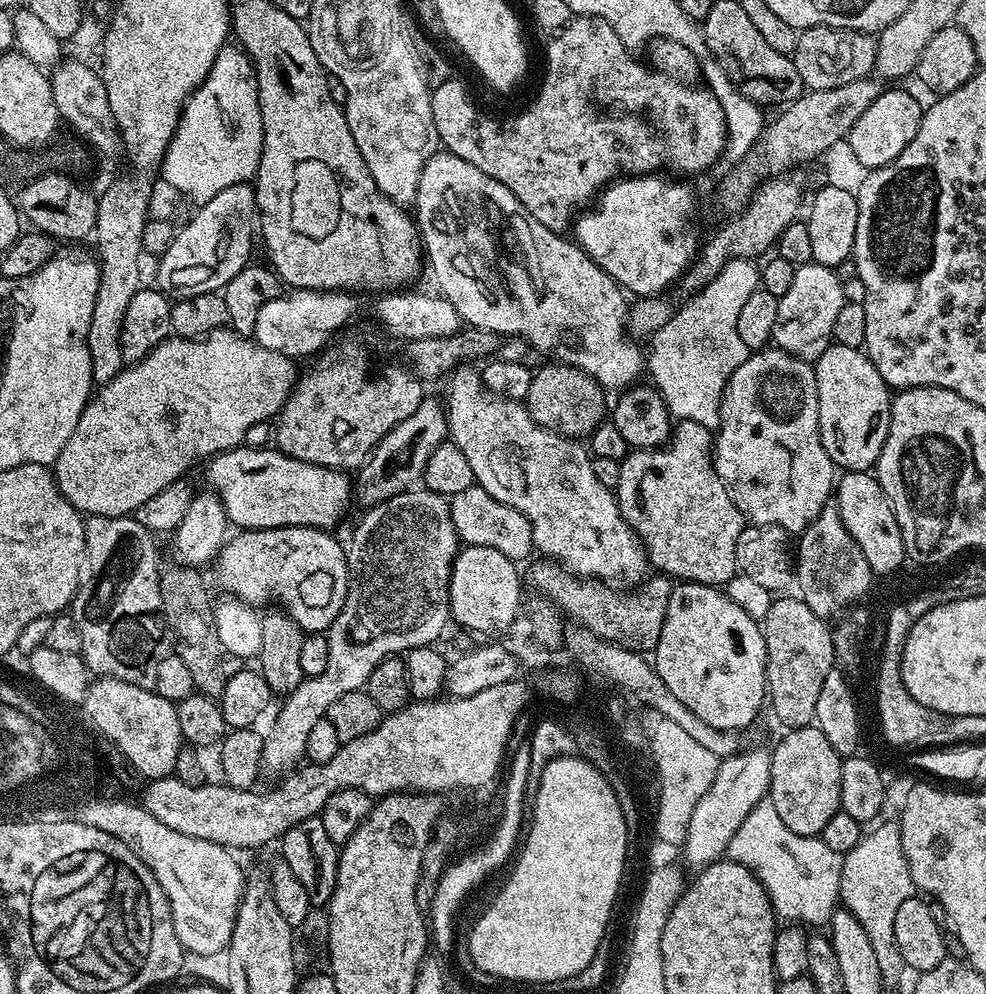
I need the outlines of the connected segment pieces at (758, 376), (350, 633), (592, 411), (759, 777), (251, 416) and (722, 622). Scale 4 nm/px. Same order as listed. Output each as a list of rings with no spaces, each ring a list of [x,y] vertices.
[[[765,346],[749,354],[746,360],[730,374],[721,398],[720,425],[714,432],[712,465],[716,468],[722,486],[726,486],[726,494],[730,494],[734,506],[738,506],[740,513],[753,525],[784,527],[791,534],[799,534],[804,531],[806,526],[810,526],[810,522],[814,522],[814,518],[818,518],[818,514],[824,505],[829,503],[830,497],[833,495],[834,485],[838,480],[838,469],[832,463],[830,454],[826,454],[826,446],[822,446],[818,426],[818,382],[815,367],[809,361],[802,359],[800,355],[784,352],[777,346]]]
[[[409,490],[398,494],[394,498],[390,498],[386,502],[374,505],[373,508],[367,509],[363,513],[364,517],[356,524],[356,529],[352,532],[352,541],[347,541],[346,555],[348,558],[348,593],[344,599],[342,610],[338,614],[338,618],[334,618],[334,622],[328,627],[326,633],[328,637],[328,649],[326,650],[326,670],[322,670],[322,674],[307,677],[304,681],[290,693],[283,697],[284,705],[280,708],[280,713],[276,716],[276,721],[272,724],[272,729],[266,732],[264,736],[264,749],[260,755],[260,763],[263,771],[280,772],[284,774],[293,766],[299,765],[305,759],[304,751],[306,750],[306,737],[310,735],[310,730],[319,720],[325,719],[328,715],[328,707],[338,698],[342,698],[342,694],[350,694],[351,692],[361,691],[367,685],[370,674],[374,674],[374,666],[378,666],[383,660],[389,656],[400,656],[406,654],[412,648],[423,648],[432,646],[437,643],[436,639],[444,632],[444,627],[450,624],[450,613],[448,611],[448,583],[450,582],[450,574],[452,573],[452,563],[456,561],[456,554],[462,547],[462,541],[458,533],[454,530],[454,522],[452,521],[452,505],[449,497],[440,496],[436,492],[427,490]]]
[[[548,362],[545,368],[536,368],[532,373],[530,390],[526,397],[526,407],[534,422],[543,428],[551,428],[561,436],[587,438],[590,433],[605,419],[605,389],[594,378],[582,370],[568,364]]]
[[[767,747],[747,748],[719,761],[713,784],[694,807],[682,845],[682,851],[692,870],[706,868],[721,859],[727,853],[730,838],[734,836],[738,826],[746,822],[746,814],[750,814],[750,810],[754,810],[754,806],[768,795],[772,753]]]
[[[228,326],[215,328],[208,335],[200,337],[199,340],[179,338],[165,340],[137,364],[124,367],[110,383],[103,385],[89,399],[87,406],[82,410],[82,418],[78,418],[78,426],[74,426],[74,434],[70,434],[70,442],[66,442],[66,446],[62,446],[62,454],[58,454],[56,459],[54,475],[58,490],[85,517],[132,516],[138,510],[138,506],[142,506],[142,502],[154,498],[154,494],[158,494],[158,490],[166,490],[166,486],[170,486],[174,481],[185,479],[189,475],[187,472],[199,460],[207,462],[219,452],[231,452],[232,449],[241,447],[246,438],[246,430],[249,430],[250,426],[279,417],[281,410],[284,409],[284,403],[288,401],[288,395],[296,386],[298,379],[296,366],[298,364],[295,359],[287,357],[286,354],[278,354],[277,351],[266,350],[265,346],[256,344],[254,339],[240,336]]]
[[[680,582],[673,587],[654,649],[655,656],[654,667],[662,682],[666,682],[666,690],[670,690],[682,706],[694,710],[702,722],[710,722],[710,726],[718,726],[718,730],[745,730],[755,722],[760,707],[763,704],[765,707],[768,679],[764,673],[766,642],[763,627],[719,587],[691,582]]]

